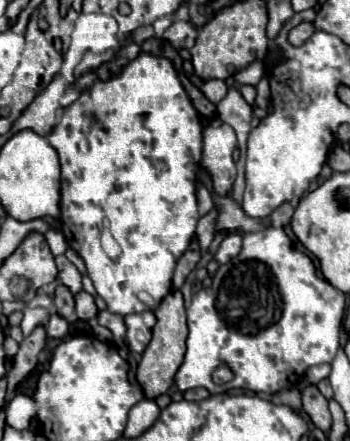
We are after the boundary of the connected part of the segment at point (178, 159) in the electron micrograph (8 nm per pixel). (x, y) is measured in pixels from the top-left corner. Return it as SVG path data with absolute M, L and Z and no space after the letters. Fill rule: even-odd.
M139 54L133 62L129 62L123 72L107 82L95 80L95 84L87 90L81 92L79 100L73 102L69 108L65 108L61 122L53 128L51 136L47 136L49 144L57 150L59 160L61 160L61 222L63 222L63 234L69 242L69 246L85 260L87 264L87 274L93 280L93 286L97 290L97 294L107 302L107 310L119 316L127 316L127 314L135 314L135 312L145 312L151 310L151 306L143 304L139 300L139 292L147 292L153 298L153 306L157 306L163 296L167 292L171 292L171 278L173 278L173 270L175 264L179 260L179 256L187 250L193 234L195 234L195 226L199 220L199 212L197 212L197 198L195 198L195 182L197 182L197 170L199 170L199 162L201 162L201 146L203 146L203 134L201 134L201 122L199 116L189 100L189 96L185 94L177 72L171 64L171 60L161 58L161 56L151 56L151 54ZM109 224L109 230L113 234L113 238L121 244L123 254L119 256L117 262L111 262L107 258L107 254L101 248L99 242L99 234L103 230L103 226Z

